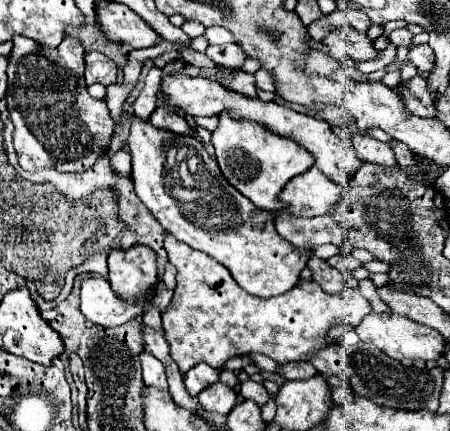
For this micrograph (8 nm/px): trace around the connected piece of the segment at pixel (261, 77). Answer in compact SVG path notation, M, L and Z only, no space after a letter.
M259 69L254 74L254 77L256 79L256 86L259 89L262 89L265 91L270 91L270 92L276 91L274 80L268 71L264 70L264 69Z

